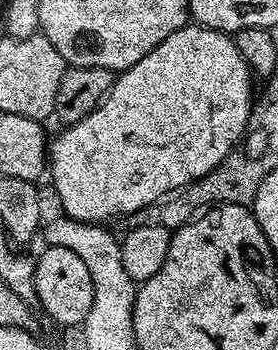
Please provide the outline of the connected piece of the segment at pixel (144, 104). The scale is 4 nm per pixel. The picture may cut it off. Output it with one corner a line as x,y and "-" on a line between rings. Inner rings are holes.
186,25
171,33
171,37
155,45
155,49
151,49
151,53
143,57
143,61
135,61
135,65
120,72
113,80
113,88
105,94
105,98
91,113
87,113
87,117
83,117
78,123
68,124
61,129
65,131
59,132
54,139
52,136
47,147
47,171
50,176
53,174
53,187
57,190
57,199
62,207
60,210
76,222
101,225
106,222
104,219
117,219
120,215
128,217
137,211
152,207
170,193
176,193
197,179
202,179
207,173
211,173
211,169
215,169
215,165
219,165
219,161
223,161
223,157
227,157
227,153
231,153
241,142
241,136
249,125
249,114
253,112
255,102
255,91
253,95
249,79
251,80
251,72
247,61
239,53
236,42
226,32
200,25

